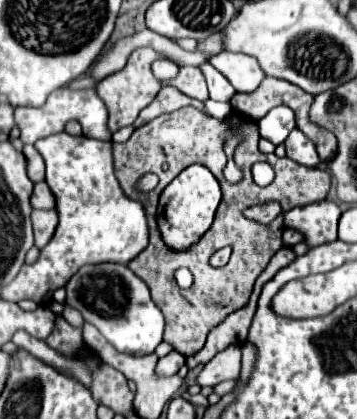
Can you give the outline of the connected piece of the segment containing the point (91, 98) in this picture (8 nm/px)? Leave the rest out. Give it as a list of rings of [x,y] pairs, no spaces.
[[[62,87],[58,91],[54,91],[46,105],[42,107],[16,107],[16,125],[20,127],[20,139],[22,143],[36,143],[38,139],[42,137],[48,137],[48,135],[54,135],[54,133],[60,133],[64,131],[64,125],[68,121],[76,119],[82,129],[84,129],[84,135],[86,137],[92,137],[92,139],[104,139],[104,141],[110,141],[112,133],[106,125],[108,121],[108,111],[106,111],[106,105],[102,101],[98,101],[98,95],[94,89],[82,89],[82,91],[72,91],[68,87]]]

